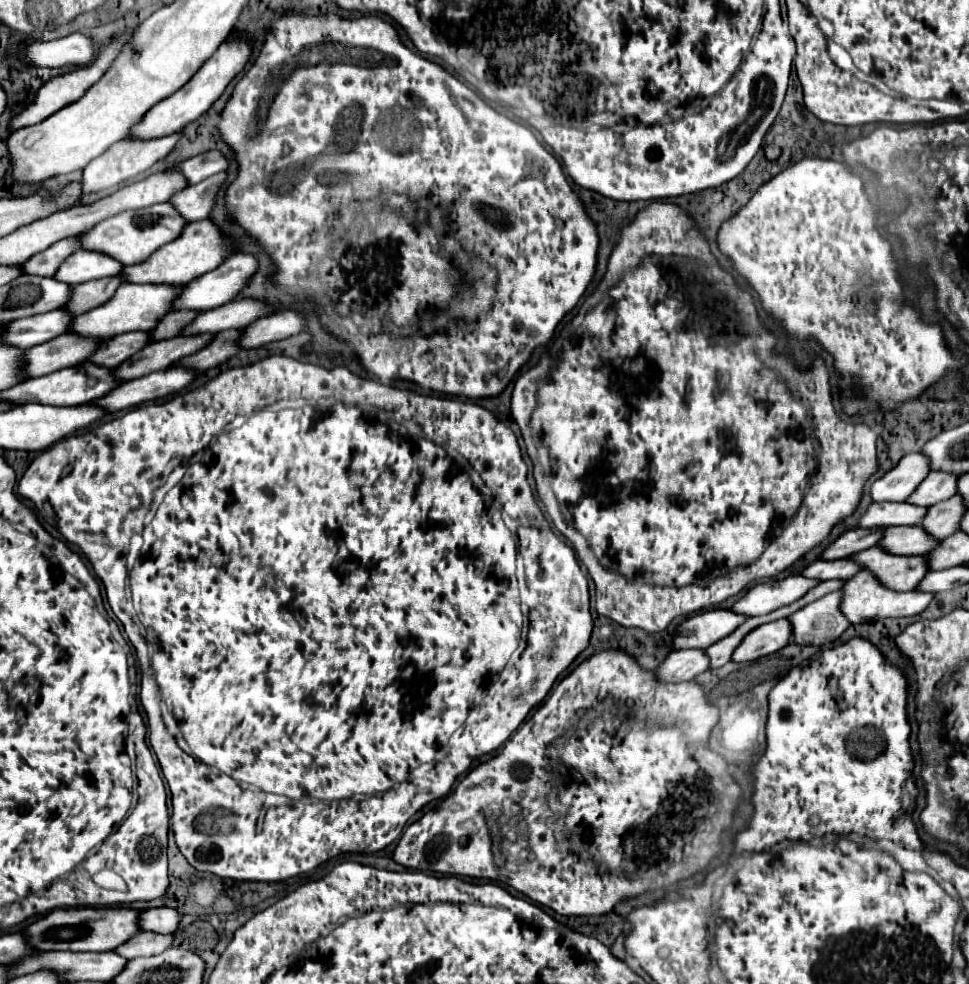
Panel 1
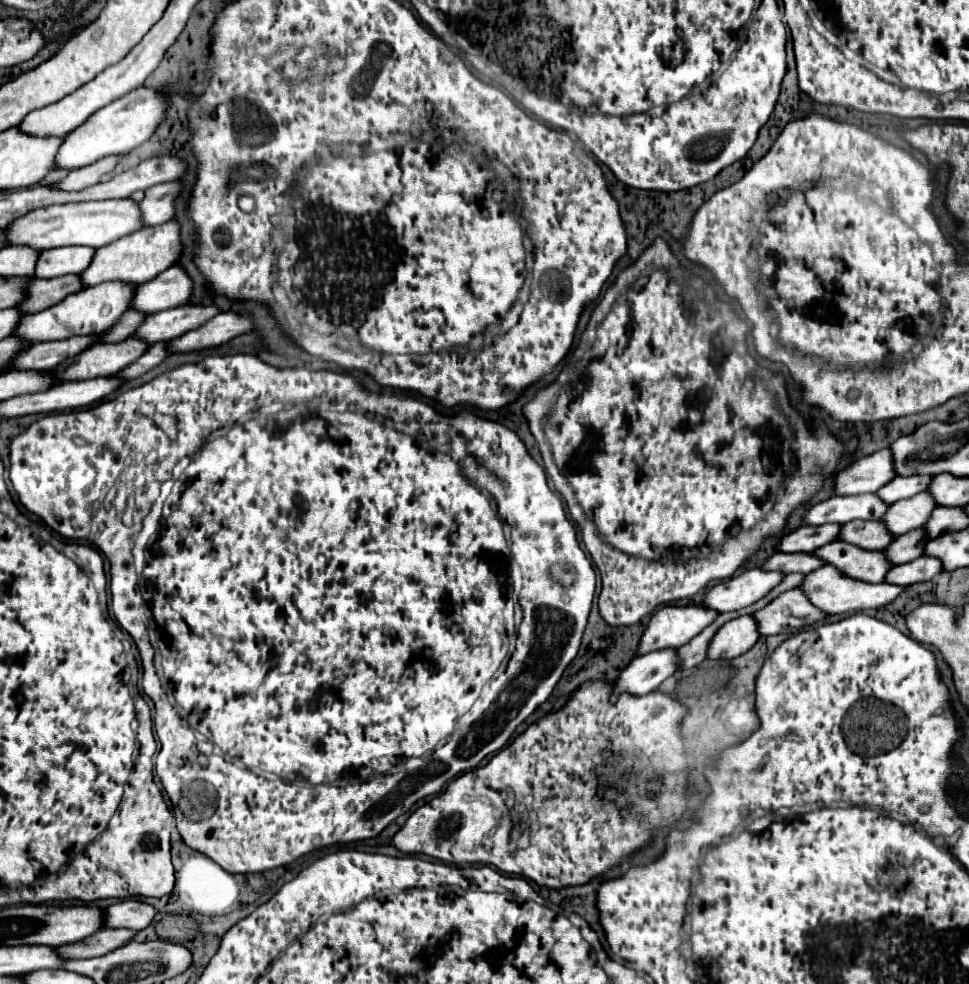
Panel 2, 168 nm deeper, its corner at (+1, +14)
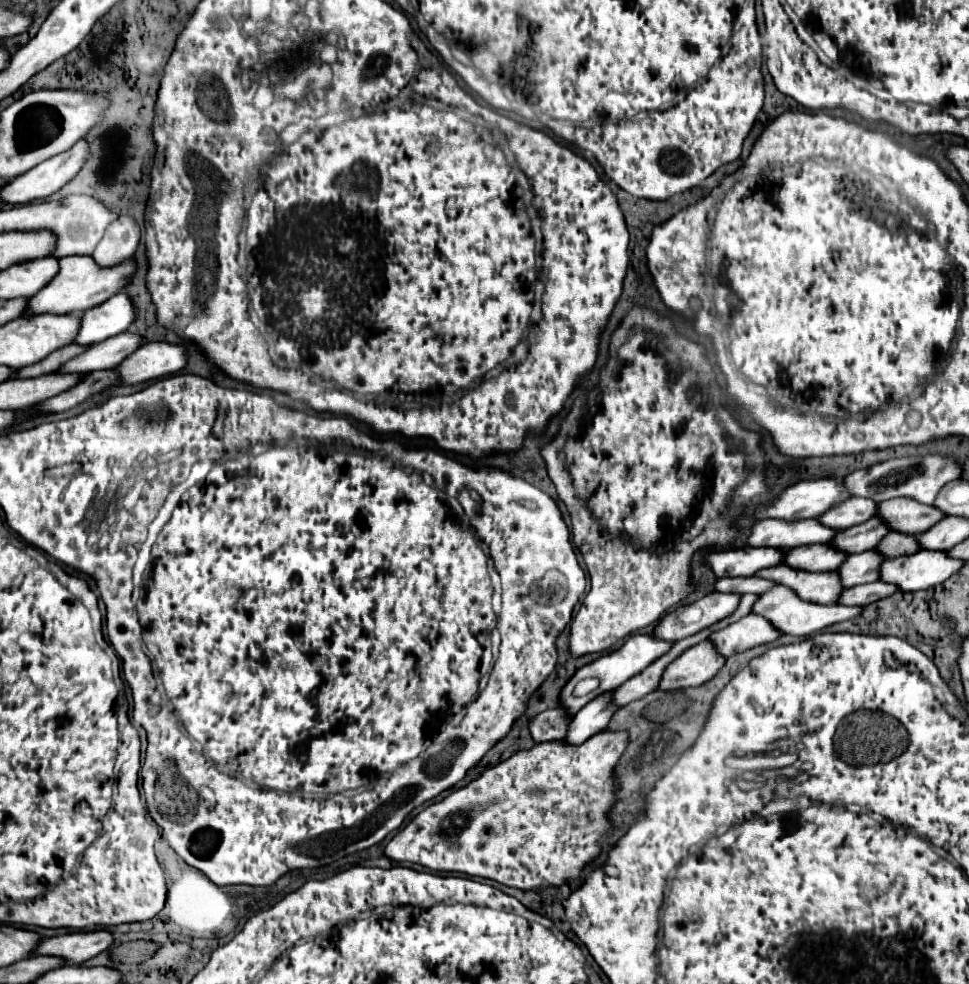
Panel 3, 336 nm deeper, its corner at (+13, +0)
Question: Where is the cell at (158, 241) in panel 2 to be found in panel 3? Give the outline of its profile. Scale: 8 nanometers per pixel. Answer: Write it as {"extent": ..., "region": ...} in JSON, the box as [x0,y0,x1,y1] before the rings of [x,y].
{"extent":[26,255,134,317],"region":[[[72,255],[72,257],[62,257],[60,259],[60,269],[54,279],[38,291],[38,295],[30,297],[26,303],[26,317],[32,315],[42,315],[42,313],[54,313],[54,315],[76,315],[80,311],[86,311],[90,307],[96,307],[98,303],[104,303],[108,297],[118,293],[122,287],[126,287],[132,279],[134,273],[134,261],[128,259],[118,267],[112,269],[100,269],[92,257],[84,255]]]}

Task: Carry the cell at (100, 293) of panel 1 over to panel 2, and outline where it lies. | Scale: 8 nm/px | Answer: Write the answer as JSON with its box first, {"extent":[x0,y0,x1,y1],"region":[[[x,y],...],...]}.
{"extent":[20,275,82,313],"region":[[[66,275],[54,279],[36,279],[30,283],[30,295],[20,305],[24,313],[38,313],[60,303],[64,297],[82,291],[82,277],[80,275]]]}

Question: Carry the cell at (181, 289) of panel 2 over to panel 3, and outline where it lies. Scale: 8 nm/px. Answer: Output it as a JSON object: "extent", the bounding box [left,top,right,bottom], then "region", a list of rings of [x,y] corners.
{"extent":[74,293,134,347],"region":[[[126,293],[112,295],[110,299],[106,299],[106,303],[100,303],[98,307],[92,307],[90,311],[82,313],[80,329],[74,337],[74,343],[84,347],[96,345],[108,337],[124,333],[132,321],[134,307],[130,297]]]}

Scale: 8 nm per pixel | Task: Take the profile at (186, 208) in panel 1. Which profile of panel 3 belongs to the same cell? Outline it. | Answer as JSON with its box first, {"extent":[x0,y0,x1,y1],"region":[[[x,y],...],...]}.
{"extent":[92,215,140,267],"region":[[[122,215],[114,223],[110,223],[102,241],[94,249],[92,259],[100,267],[120,265],[134,255],[138,243],[140,243],[140,227],[132,217]]]}

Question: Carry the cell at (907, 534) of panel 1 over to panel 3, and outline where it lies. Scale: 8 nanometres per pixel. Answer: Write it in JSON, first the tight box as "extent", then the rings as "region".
{"extent":[784,545,848,573],"region":[[[830,545],[792,547],[792,549],[784,549],[784,555],[786,555],[784,565],[798,571],[810,571],[810,573],[834,571],[834,567],[840,567],[842,561],[848,559],[848,555],[832,549]]]}

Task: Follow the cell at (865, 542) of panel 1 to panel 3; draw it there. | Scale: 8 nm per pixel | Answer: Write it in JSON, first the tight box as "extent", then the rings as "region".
{"extent":[704,547,784,577],"region":[[[742,547],[728,551],[712,551],[704,557],[704,563],[716,575],[722,577],[746,577],[754,575],[760,569],[780,565],[784,559],[782,549],[770,547]]]}

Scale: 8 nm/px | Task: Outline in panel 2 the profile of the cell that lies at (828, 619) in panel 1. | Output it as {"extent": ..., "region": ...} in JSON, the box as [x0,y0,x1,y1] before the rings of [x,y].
{"extent":[754,589,828,635],"region":[[[792,589],[776,597],[770,605],[754,613],[760,625],[762,635],[778,635],[778,633],[794,633],[796,629],[810,627],[828,617],[822,609],[814,609],[810,599],[802,589]]]}

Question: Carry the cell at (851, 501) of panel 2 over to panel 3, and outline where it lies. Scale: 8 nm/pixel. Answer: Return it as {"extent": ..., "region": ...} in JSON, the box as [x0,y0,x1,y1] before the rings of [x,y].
{"extent":[746,519,838,547],"region":[[[766,519],[756,521],[752,533],[746,541],[748,547],[798,547],[798,545],[812,545],[812,543],[828,543],[838,531],[820,525],[816,519],[800,519],[800,521],[780,521],[780,519]]]}

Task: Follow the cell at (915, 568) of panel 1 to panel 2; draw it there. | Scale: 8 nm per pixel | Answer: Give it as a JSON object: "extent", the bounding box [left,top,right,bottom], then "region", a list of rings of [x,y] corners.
{"extent":[814,541,894,583],"region":[[[832,541],[814,551],[826,563],[836,565],[844,575],[866,581],[866,583],[884,583],[886,573],[894,567],[886,561],[884,551],[866,551],[850,545],[846,541]]]}

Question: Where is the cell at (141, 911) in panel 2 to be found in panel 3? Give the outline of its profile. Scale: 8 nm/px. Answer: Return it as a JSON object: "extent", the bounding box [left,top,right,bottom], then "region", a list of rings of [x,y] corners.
{"extent":[34,929,112,965],"region":[[[106,929],[98,931],[74,931],[64,933],[56,937],[40,939],[38,947],[34,949],[34,955],[46,955],[46,957],[58,957],[64,959],[66,965],[82,965],[84,961],[96,957],[102,951],[108,951],[112,947],[112,935]]]}

